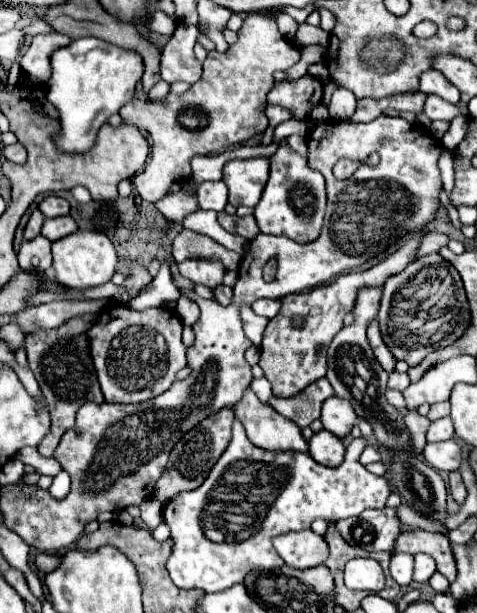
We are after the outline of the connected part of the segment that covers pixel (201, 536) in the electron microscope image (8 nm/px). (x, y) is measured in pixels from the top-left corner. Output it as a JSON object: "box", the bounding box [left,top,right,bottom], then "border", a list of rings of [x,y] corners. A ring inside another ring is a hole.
{"box":[164,420,390,592],"border":[[[234,420],[232,424],[232,440],[226,452],[220,456],[220,460],[214,464],[206,480],[200,488],[192,492],[180,492],[170,502],[164,504],[164,522],[170,526],[170,538],[172,538],[172,554],[168,558],[166,568],[172,578],[172,582],[178,588],[198,588],[204,592],[222,592],[232,588],[234,584],[242,582],[244,576],[254,570],[274,570],[284,564],[284,560],[278,556],[278,552],[272,546],[272,538],[286,534],[290,530],[304,530],[310,528],[314,518],[324,520],[340,520],[340,518],[352,518],[356,514],[362,514],[368,508],[384,508],[386,500],[390,496],[390,486],[386,478],[374,476],[360,464],[360,454],[366,448],[366,438],[356,438],[346,448],[346,458],[336,468],[326,468],[316,464],[310,454],[302,452],[268,452],[262,448],[256,448],[246,432],[240,420]]]}

